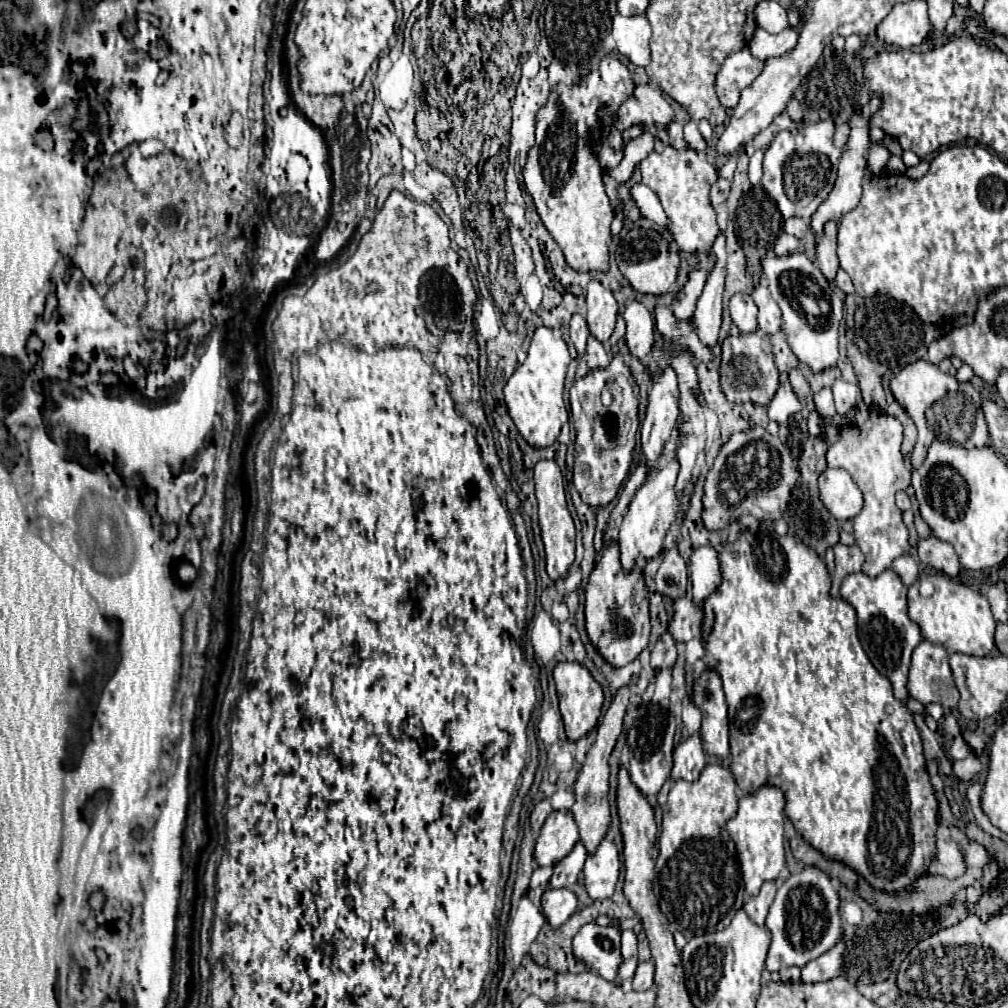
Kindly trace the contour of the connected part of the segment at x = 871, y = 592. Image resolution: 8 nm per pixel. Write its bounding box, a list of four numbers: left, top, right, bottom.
[840,570,922,702]

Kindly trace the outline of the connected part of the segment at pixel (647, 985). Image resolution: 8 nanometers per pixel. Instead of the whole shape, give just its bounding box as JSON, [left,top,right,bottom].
[632,962,654,992]

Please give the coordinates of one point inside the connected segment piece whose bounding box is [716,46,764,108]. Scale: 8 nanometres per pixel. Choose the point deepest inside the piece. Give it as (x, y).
(738, 71)

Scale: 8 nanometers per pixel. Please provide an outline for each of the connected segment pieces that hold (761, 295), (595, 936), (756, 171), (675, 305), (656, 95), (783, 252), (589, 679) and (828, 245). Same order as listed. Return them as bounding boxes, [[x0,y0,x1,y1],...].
[[752,282,782,334],[572,924,622,982],[748,148,764,186],[672,270,706,320],[613,84,674,130],[774,234,800,256],[554,662,604,740],[816,222,838,280]]

